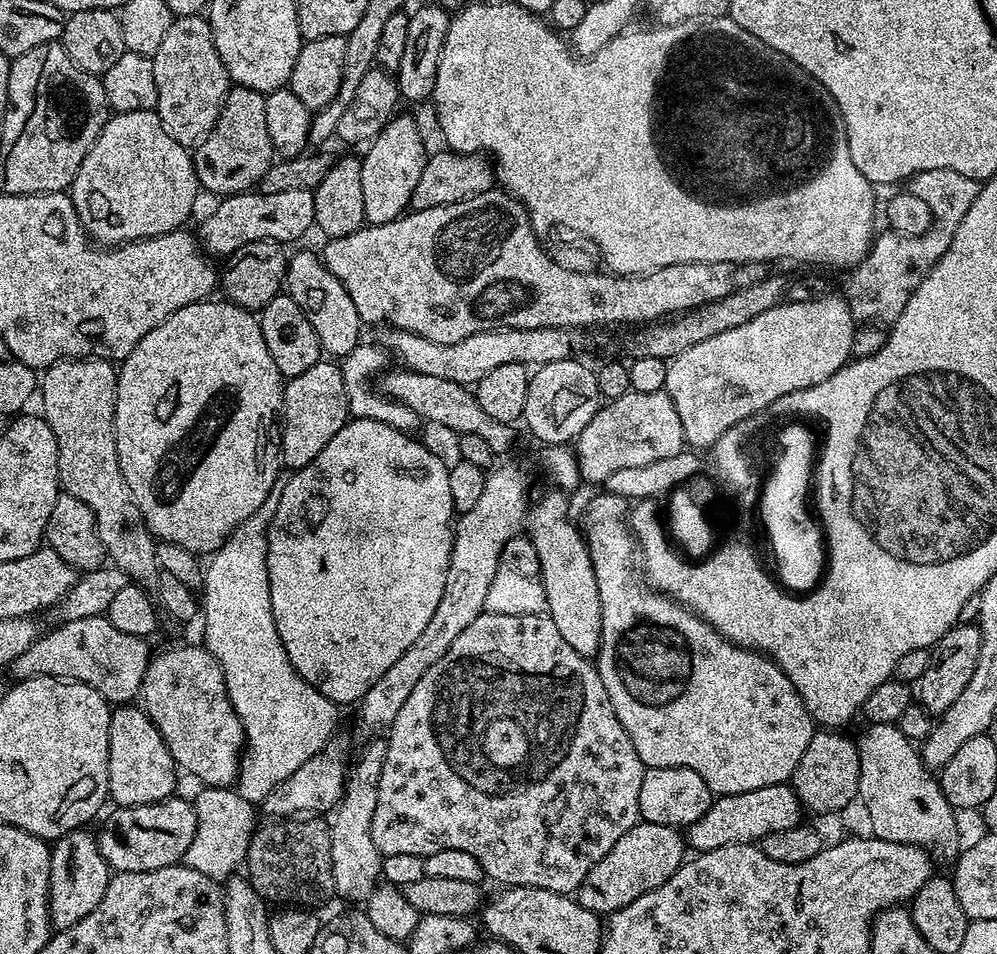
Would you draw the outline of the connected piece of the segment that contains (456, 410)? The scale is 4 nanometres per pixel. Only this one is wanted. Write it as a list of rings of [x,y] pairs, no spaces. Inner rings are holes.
[[[397,368],[398,370],[390,372],[385,371],[378,380],[378,391],[380,395],[388,397],[389,400],[395,400],[404,404],[407,410],[412,410],[421,421],[429,420],[432,424],[441,424],[444,428],[449,428],[455,434],[478,434],[490,446],[493,454],[508,452],[516,444],[516,428],[506,422],[498,422],[498,418],[490,418],[482,406],[478,406],[475,395],[465,385],[458,382],[449,382],[447,378],[434,378],[430,374],[418,374]]]

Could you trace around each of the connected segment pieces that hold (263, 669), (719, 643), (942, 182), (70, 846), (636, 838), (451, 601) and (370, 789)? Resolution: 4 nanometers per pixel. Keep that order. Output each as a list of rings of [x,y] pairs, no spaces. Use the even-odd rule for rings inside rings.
[[[281,470],[278,478],[274,478],[274,486],[270,486],[270,494],[266,494],[266,499],[262,502],[262,506],[258,506],[258,510],[254,510],[254,514],[250,514],[250,518],[246,518],[246,522],[242,522],[236,527],[232,533],[228,535],[224,545],[217,548],[211,553],[209,564],[204,568],[204,587],[202,589],[202,620],[204,616],[204,640],[203,647],[208,649],[210,654],[214,654],[214,658],[222,666],[222,674],[224,675],[224,685],[228,691],[230,702],[234,706],[234,710],[238,714],[238,718],[244,727],[244,735],[246,737],[246,751],[240,757],[240,772],[236,775],[235,791],[240,793],[242,798],[253,802],[263,802],[270,793],[275,792],[276,787],[282,782],[286,782],[286,778],[290,778],[290,774],[294,774],[294,770],[298,770],[298,766],[302,766],[306,762],[310,762],[310,758],[314,758],[314,754],[318,754],[324,747],[328,745],[329,740],[337,735],[336,732],[336,712],[338,705],[330,698],[326,698],[318,690],[314,690],[314,686],[310,686],[310,682],[306,682],[302,678],[302,674],[298,674],[298,670],[294,670],[294,666],[290,662],[290,654],[286,654],[286,646],[282,646],[282,638],[278,638],[278,630],[274,626],[274,614],[270,606],[270,578],[268,577],[268,527],[272,524],[274,514],[278,510],[278,501],[282,499],[282,490],[286,490],[286,482],[289,473]]]
[[[604,490],[588,504],[588,513],[582,520],[582,532],[586,537],[589,552],[592,553],[592,569],[600,591],[602,606],[602,634],[600,635],[600,651],[595,657],[596,669],[600,671],[602,686],[606,686],[606,694],[610,694],[610,706],[614,706],[614,714],[618,714],[618,722],[630,734],[630,742],[634,742],[634,750],[638,750],[638,758],[642,758],[645,768],[689,768],[694,770],[706,782],[706,786],[716,796],[730,794],[746,794],[746,790],[762,790],[762,786],[774,786],[791,781],[798,762],[802,762],[802,754],[806,754],[806,746],[810,746],[810,738],[818,731],[811,714],[806,710],[798,690],[794,690],[794,682],[763,652],[750,648],[741,648],[739,644],[731,644],[721,632],[715,632],[703,618],[690,608],[684,607],[670,596],[663,595],[651,587],[639,584],[632,577],[632,563],[638,560],[638,545],[632,535],[631,527],[620,521],[620,516],[627,517],[630,512],[629,501],[616,496],[615,491]]]
[[[926,170],[919,172],[917,176],[911,177],[910,190],[930,206],[932,225],[926,234],[921,236],[903,236],[891,230],[884,230],[884,233],[877,235],[872,241],[872,246],[867,254],[860,259],[860,263],[851,269],[848,285],[842,289],[842,295],[847,300],[852,319],[856,322],[871,322],[876,326],[891,326],[906,310],[906,304],[920,283],[926,278],[926,274],[936,265],[938,258],[946,254],[962,218],[966,218],[966,212],[970,210],[974,200],[980,193],[981,181],[974,178],[966,178],[966,174],[958,174],[958,170]]]
[[[88,830],[67,832],[51,845],[51,849],[48,913],[53,929],[59,930],[74,926],[74,922],[82,922],[82,918],[86,918],[86,914],[90,914],[90,910],[102,902],[102,894],[106,894],[110,879],[110,869],[98,850],[96,836],[88,833]]]
[[[638,822],[614,846],[610,846],[605,856],[595,864],[594,870],[586,874],[574,893],[574,899],[583,908],[597,914],[611,914],[622,910],[622,906],[630,906],[642,894],[650,894],[650,890],[658,890],[662,882],[670,882],[670,878],[684,865],[686,859],[686,840],[677,829],[670,826],[645,824]]]
[[[512,464],[493,467],[487,473],[478,502],[455,521],[446,587],[442,589],[442,599],[434,609],[434,615],[430,622],[426,622],[426,630],[418,634],[418,639],[406,649],[406,654],[402,654],[402,658],[398,658],[398,662],[394,662],[394,666],[374,682],[374,686],[370,686],[358,702],[360,720],[366,727],[384,730],[392,725],[394,718],[398,718],[398,710],[402,710],[414,686],[418,686],[422,674],[426,674],[426,670],[430,670],[430,666],[450,650],[458,634],[462,634],[462,630],[466,630],[466,626],[470,626],[470,622],[484,611],[490,582],[494,582],[494,574],[502,567],[500,555],[519,532],[521,535],[525,531],[529,511],[527,474]]]
[[[387,737],[372,739],[364,748],[358,762],[353,763],[348,781],[344,786],[343,798],[334,809],[330,820],[329,840],[331,842],[332,868],[335,893],[340,899],[367,901],[381,881],[383,856],[374,846],[372,836],[374,809],[378,802],[379,779],[388,747]]]

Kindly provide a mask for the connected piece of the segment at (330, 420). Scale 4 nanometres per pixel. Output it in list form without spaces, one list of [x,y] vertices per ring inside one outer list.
[[[321,358],[317,364],[310,366],[302,374],[291,377],[284,385],[284,411],[282,413],[282,431],[280,433],[280,454],[285,469],[295,470],[304,468],[326,447],[326,442],[342,430],[342,426],[350,419],[346,382],[343,381],[343,370],[339,363],[328,358]]]

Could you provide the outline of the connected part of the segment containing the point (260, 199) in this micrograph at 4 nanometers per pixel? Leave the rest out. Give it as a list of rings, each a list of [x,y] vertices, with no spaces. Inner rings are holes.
[[[313,189],[282,190],[279,194],[262,194],[258,190],[239,192],[223,197],[220,204],[200,224],[198,243],[209,257],[227,258],[242,246],[259,240],[275,240],[288,246],[291,240],[300,240],[316,223]]]

